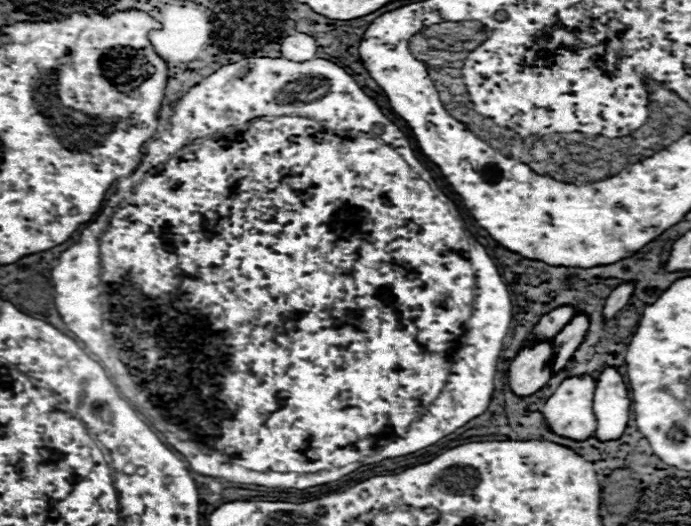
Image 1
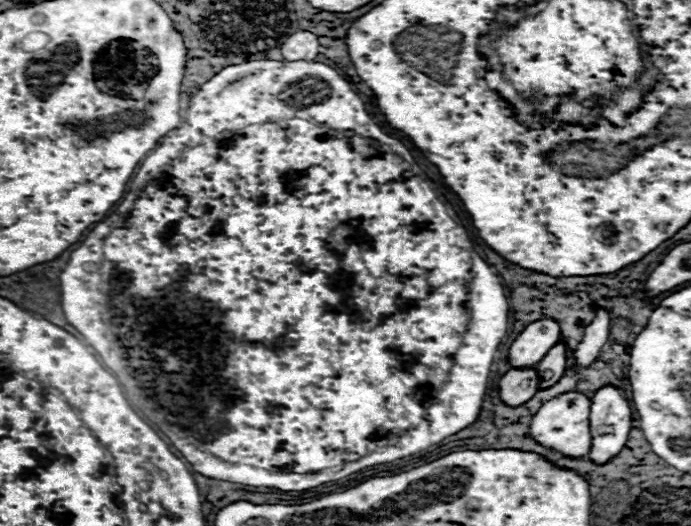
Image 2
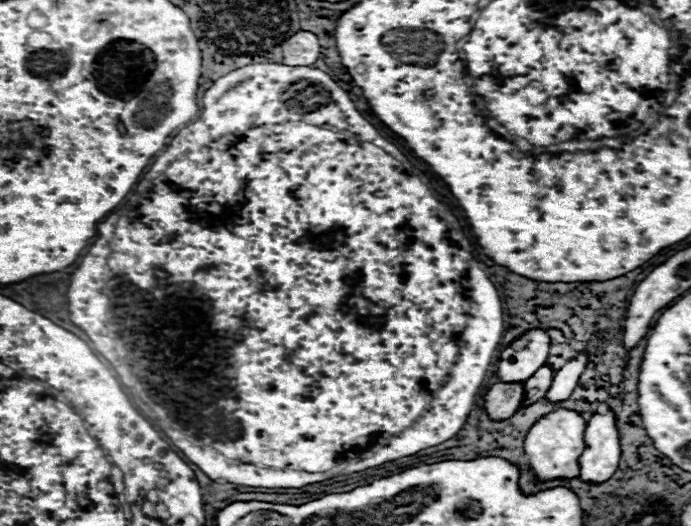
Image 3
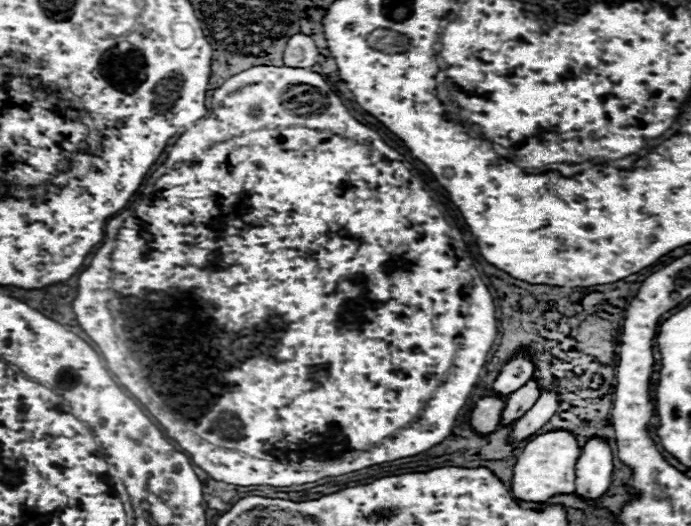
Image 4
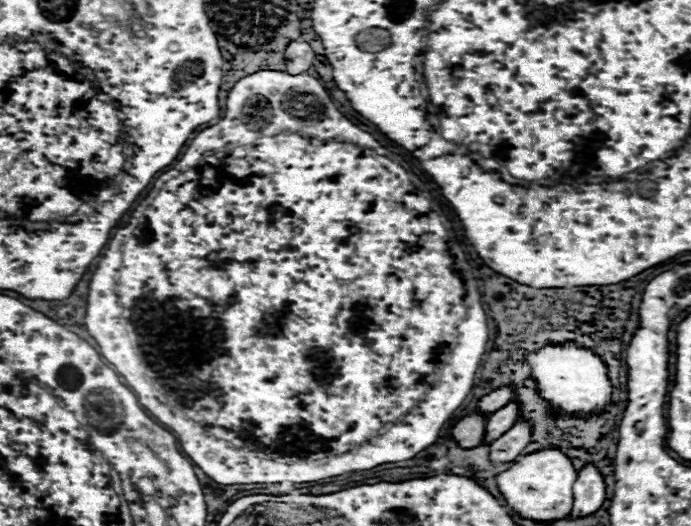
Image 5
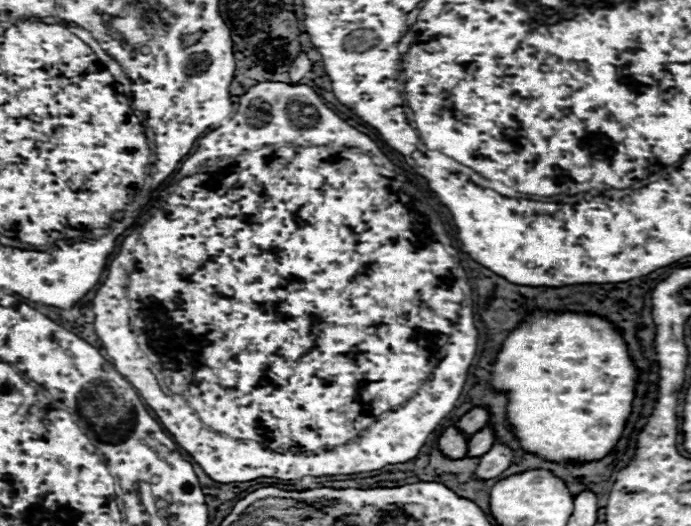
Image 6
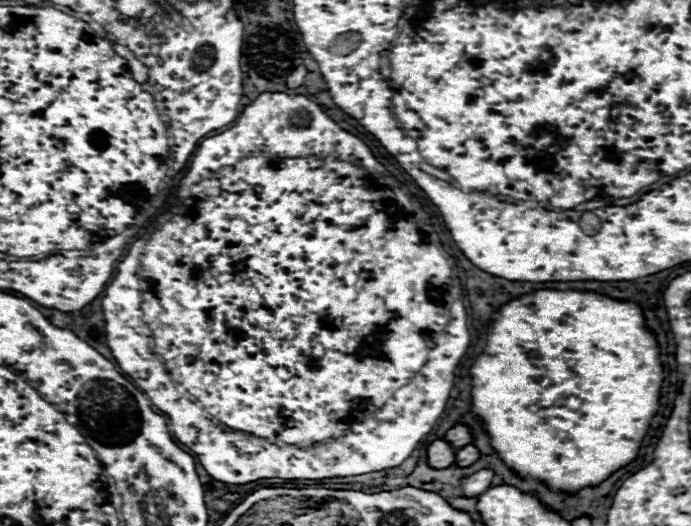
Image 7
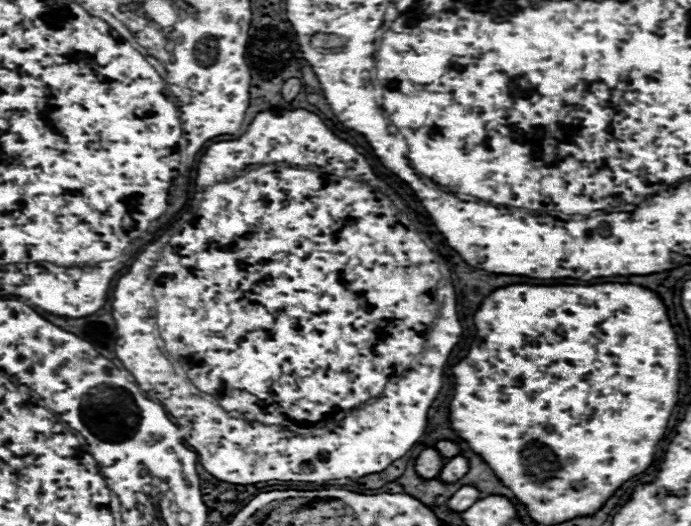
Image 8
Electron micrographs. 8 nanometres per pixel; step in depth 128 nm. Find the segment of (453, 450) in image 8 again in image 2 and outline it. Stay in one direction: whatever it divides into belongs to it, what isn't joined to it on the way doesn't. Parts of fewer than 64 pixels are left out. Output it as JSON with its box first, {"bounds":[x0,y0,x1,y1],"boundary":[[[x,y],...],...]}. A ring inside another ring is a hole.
{"bounds":[508,318,560,368],"boundary":[[[552,318],[536,320],[510,346],[508,362],[512,368],[528,368],[538,364],[544,354],[558,342],[560,324]]]}

